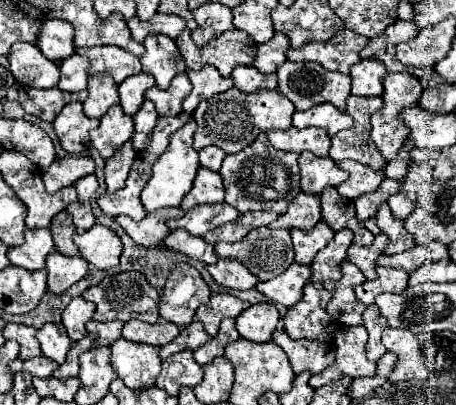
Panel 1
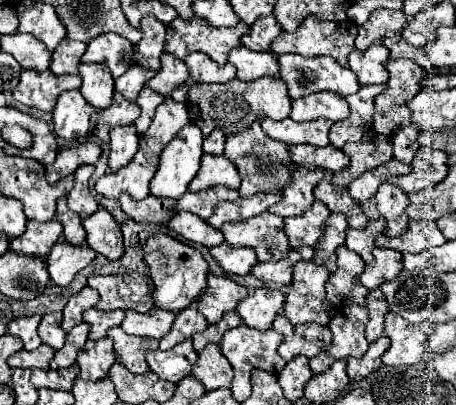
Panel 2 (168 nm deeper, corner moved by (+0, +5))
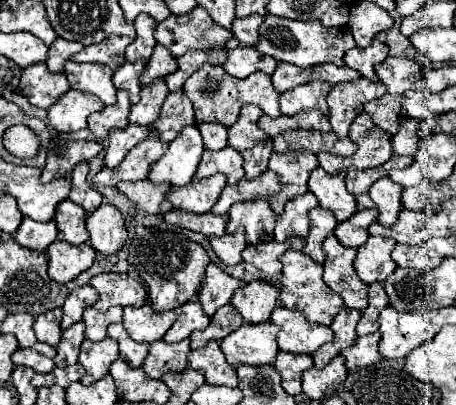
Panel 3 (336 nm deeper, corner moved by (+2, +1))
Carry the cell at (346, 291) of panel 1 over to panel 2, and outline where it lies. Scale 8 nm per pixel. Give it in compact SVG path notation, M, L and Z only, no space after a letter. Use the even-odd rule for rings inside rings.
M338 247L338 269L326 281L326 299L336 307L366 305L368 289L360 285L358 275L366 267L364 261L350 249Z

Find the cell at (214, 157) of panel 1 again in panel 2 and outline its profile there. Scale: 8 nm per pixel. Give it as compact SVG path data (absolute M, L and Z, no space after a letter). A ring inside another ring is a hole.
M212 131L206 139L204 139L204 153L208 155L222 155L224 153L224 133L222 131Z

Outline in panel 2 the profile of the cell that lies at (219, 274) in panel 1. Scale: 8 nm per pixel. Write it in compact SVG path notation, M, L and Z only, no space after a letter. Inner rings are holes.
M226 243L212 247L210 255L218 261L218 265L228 273L228 275L248 275L252 271L252 265L258 263L256 255L252 249L246 247L230 247Z

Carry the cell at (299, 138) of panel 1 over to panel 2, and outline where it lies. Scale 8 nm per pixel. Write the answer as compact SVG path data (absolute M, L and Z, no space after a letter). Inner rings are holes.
M264 119L262 129L268 133L268 137L282 141L286 145L296 145L296 143L308 143L314 147L324 147L330 143L328 133L330 133L332 121L326 119L314 119L306 123L296 123L292 119L284 121L274 121L274 119Z

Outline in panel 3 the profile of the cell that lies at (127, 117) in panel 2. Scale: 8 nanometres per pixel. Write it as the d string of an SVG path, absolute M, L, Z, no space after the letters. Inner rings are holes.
M118 91L116 105L104 107L98 113L88 117L88 129L98 137L106 139L110 129L124 129L128 125L128 111L130 111L130 97L124 91Z

